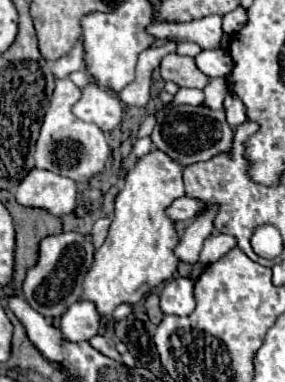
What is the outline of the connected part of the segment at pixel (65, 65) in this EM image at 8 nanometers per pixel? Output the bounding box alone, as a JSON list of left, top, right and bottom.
[54,39,86,79]

